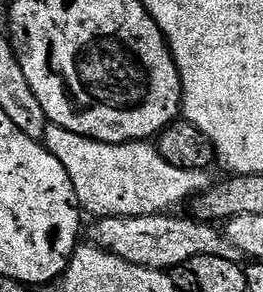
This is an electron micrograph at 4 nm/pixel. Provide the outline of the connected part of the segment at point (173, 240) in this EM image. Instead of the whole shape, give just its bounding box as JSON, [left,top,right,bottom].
[87,212,231,271]

